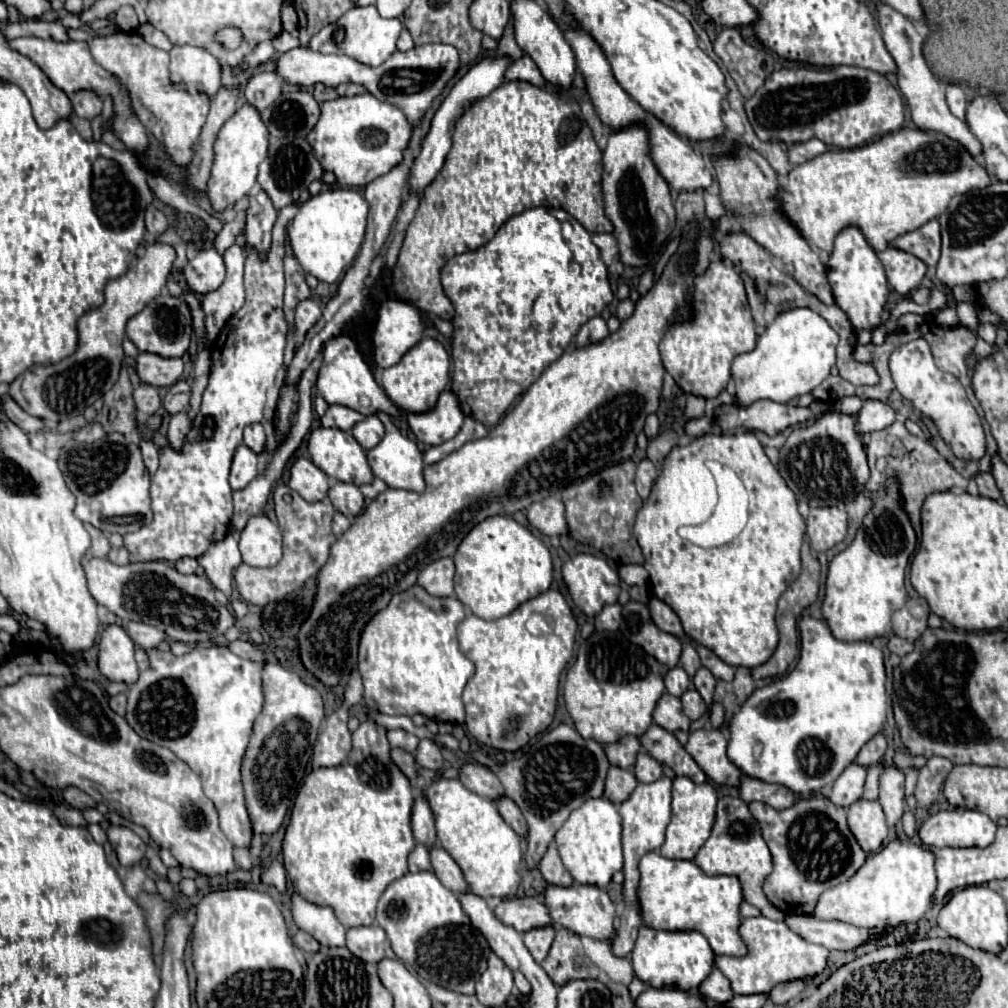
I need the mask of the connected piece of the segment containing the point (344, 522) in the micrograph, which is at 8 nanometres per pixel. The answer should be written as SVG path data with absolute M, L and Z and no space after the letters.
M335 512L335 516L333 516L333 532L335 532L335 536L341 536L345 530L349 530L349 526L351 526L349 518L343 516L341 512Z

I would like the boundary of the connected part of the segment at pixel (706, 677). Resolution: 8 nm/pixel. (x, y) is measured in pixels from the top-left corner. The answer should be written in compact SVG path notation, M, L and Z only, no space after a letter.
M702 666L694 675L693 683L709 708L713 703L712 697L716 686L716 679L707 668Z

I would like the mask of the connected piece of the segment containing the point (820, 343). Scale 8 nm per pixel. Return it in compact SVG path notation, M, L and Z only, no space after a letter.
M795 308L779 314L765 334L757 338L753 352L739 354L733 360L731 376L735 380L735 406L751 406L767 398L773 402L789 402L805 392L817 388L835 366L835 346L839 336L835 330L813 310Z

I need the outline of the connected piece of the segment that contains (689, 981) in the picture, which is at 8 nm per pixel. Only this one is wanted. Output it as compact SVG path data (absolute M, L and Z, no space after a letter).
M641 926L635 948L631 952L631 962L635 974L647 982L647 986L667 986L667 984L677 984L683 990L697 988L713 970L715 966L715 954L707 942L707 938L701 932L693 930L677 930L677 932L667 932L667 930L655 930L651 926Z

